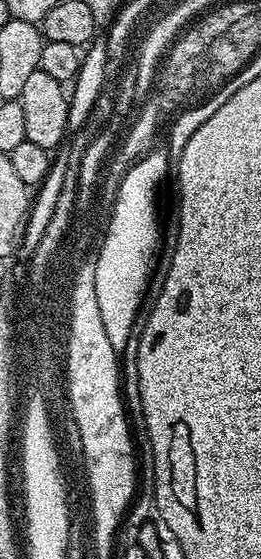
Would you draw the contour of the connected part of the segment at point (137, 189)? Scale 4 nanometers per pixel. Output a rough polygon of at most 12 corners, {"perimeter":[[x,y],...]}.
{"perimeter":[[169,142],[121,176],[99,246],[108,343],[131,342],[158,245]]}

